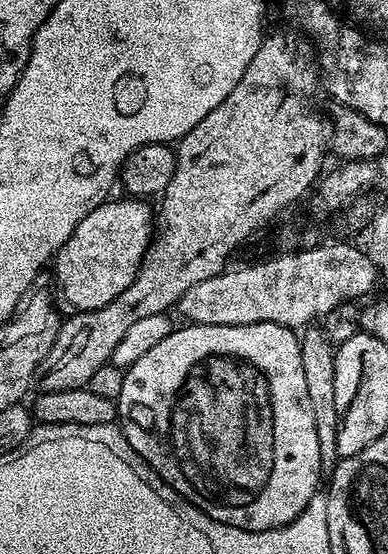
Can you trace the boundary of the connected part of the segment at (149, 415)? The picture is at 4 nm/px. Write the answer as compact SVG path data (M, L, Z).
M190 323L182 325L184 327L174 329L170 335L164 337L158 345L148 350L144 357L140 357L138 361L125 369L123 384L121 386L120 395L117 397L116 406L118 408L117 422L122 428L124 437L128 441L128 445L132 445L134 452L155 471L161 479L168 484L177 495L183 495L192 505L196 505L204 513L208 513L208 517L212 517L221 523L227 523L233 527L239 527L245 531L275 531L278 527L288 525L296 517L300 517L300 513L304 513L304 509L308 505L308 501L312 501L312 497L319 490L318 478L324 474L324 468L321 461L320 443L317 440L316 433L316 417L312 413L312 400L308 398L308 388L304 381L304 365L300 361L300 339L296 334L295 328L285 327L284 324L274 323L256 323L256 324L240 324L240 325L204 325Z

